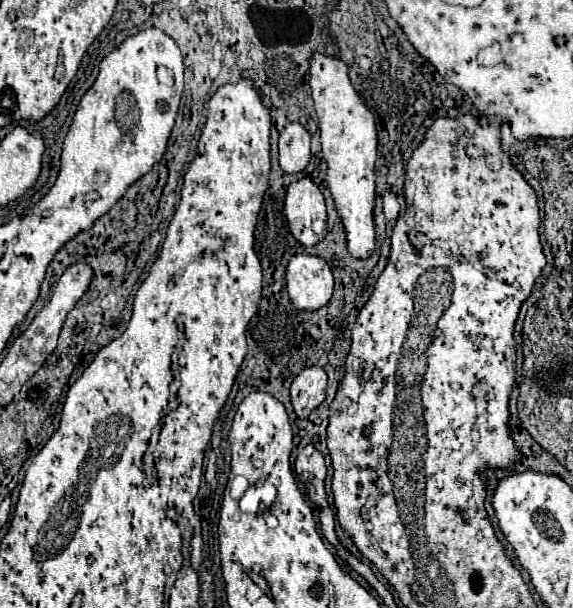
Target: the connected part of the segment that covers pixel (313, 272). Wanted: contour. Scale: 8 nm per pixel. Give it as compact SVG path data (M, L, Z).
M296 254L286 268L286 288L298 310L318 310L328 304L334 278L326 260L310 254Z

